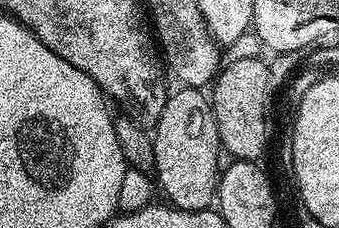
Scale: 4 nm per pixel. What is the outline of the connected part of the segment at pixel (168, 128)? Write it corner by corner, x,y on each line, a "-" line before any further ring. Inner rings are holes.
181,86
178,89
174,96
173,93
166,95
163,114
152,133
155,184
160,191
161,188
165,191
164,199
172,207
203,212
214,203
217,194
219,165
223,157
221,139
210,97
200,88

